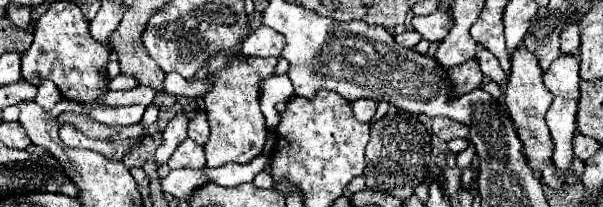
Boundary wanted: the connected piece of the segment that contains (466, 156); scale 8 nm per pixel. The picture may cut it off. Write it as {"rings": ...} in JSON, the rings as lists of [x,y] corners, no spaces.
{"rings":[[[468,144],[468,148],[456,156],[456,166],[458,166],[460,170],[464,170],[464,168],[470,166],[470,162],[474,160],[474,154],[476,154],[474,144]]]}

